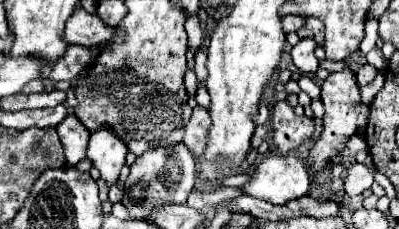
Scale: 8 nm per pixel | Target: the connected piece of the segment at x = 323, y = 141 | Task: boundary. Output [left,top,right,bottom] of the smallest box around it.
[306,68,368,172]

